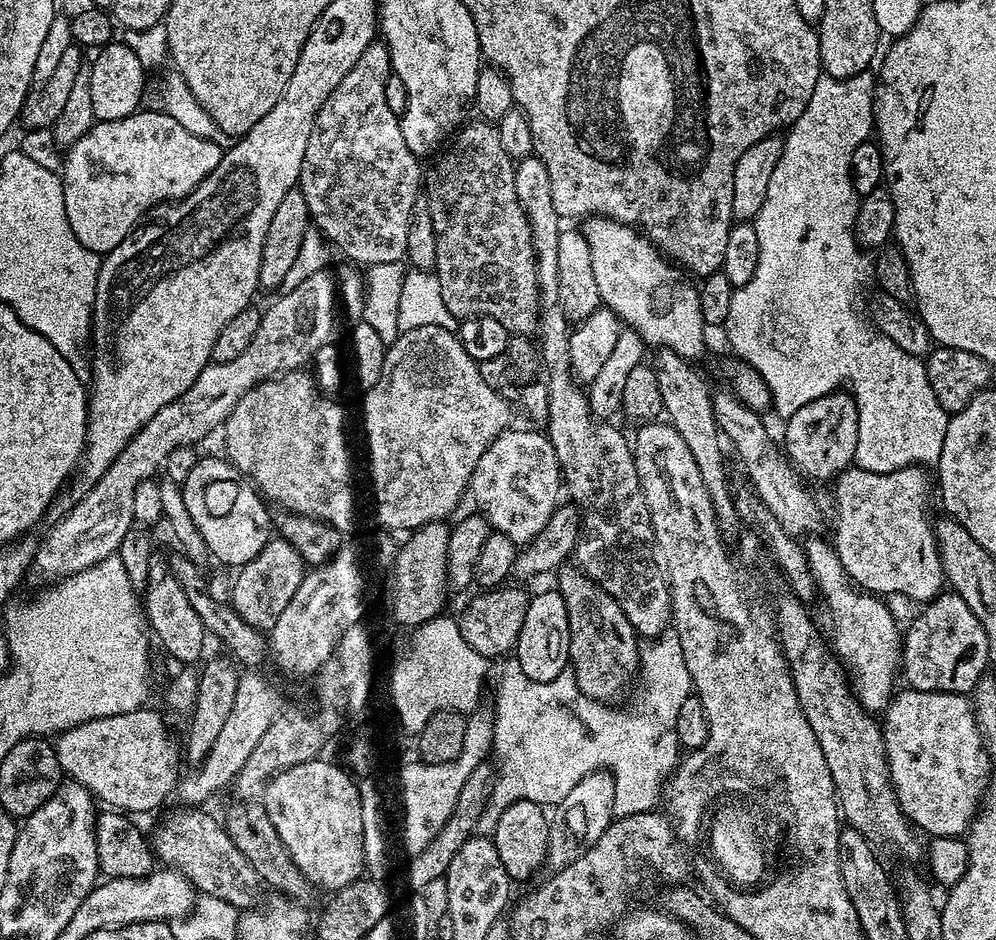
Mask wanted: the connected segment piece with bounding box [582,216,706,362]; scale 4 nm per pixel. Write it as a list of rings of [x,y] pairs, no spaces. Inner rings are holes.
[[[593,216],[583,221],[582,231],[586,242],[590,242],[591,258],[594,262],[594,278],[598,282],[598,294],[600,295],[603,307],[609,308],[615,316],[620,317],[621,321],[627,327],[632,328],[645,342],[645,345],[651,346],[652,344],[656,350],[668,349],[673,351],[674,354],[680,355],[682,359],[689,362],[696,362],[700,355],[704,352],[704,331],[706,331],[706,325],[702,318],[702,310],[700,309],[700,293],[697,285],[691,279],[683,280],[682,277],[676,276],[677,269],[673,267],[671,263],[662,255],[659,248],[644,235],[643,232],[626,224],[620,224],[617,220],[608,220],[605,216]]]

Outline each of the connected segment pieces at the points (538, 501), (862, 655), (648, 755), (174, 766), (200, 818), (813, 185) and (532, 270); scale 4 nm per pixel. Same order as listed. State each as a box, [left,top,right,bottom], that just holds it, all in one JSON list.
[[469,428,564,544],[803,538,902,714],[492,631,694,812],[54,706,182,814],[150,806,262,910],[726,71,950,472],[424,120,541,338]]

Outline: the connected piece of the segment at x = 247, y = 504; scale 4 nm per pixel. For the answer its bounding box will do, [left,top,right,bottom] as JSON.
[182,456,274,566]

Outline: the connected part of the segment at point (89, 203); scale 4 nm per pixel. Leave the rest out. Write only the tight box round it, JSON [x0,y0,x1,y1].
[64,110,222,254]

